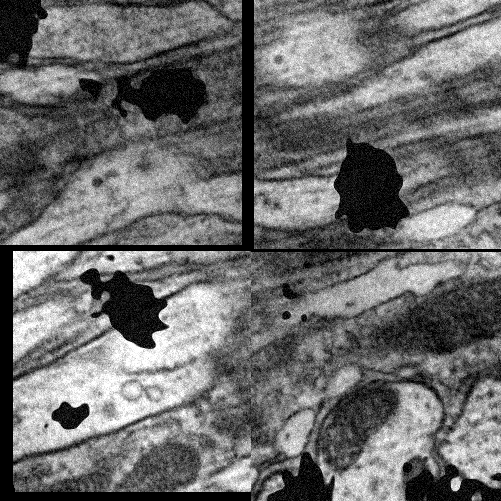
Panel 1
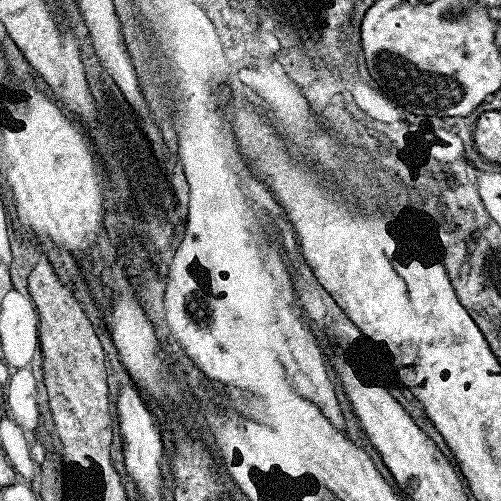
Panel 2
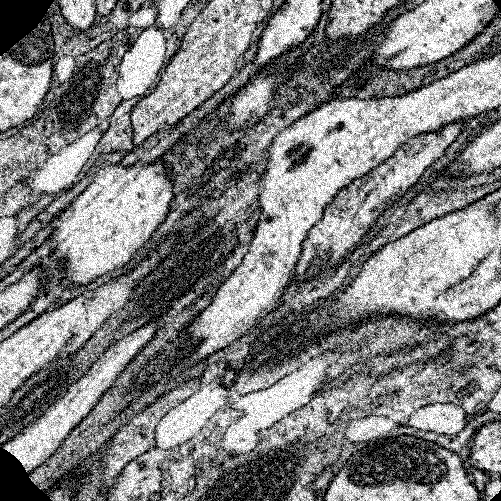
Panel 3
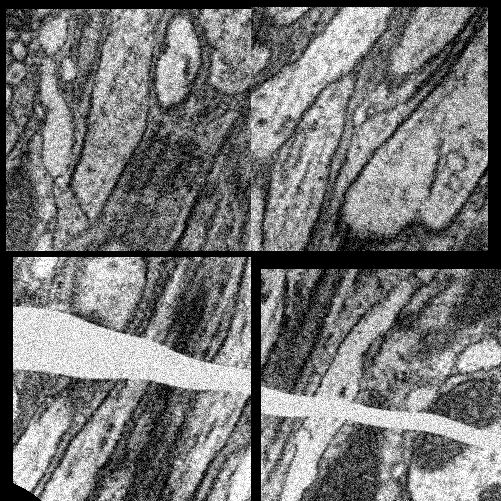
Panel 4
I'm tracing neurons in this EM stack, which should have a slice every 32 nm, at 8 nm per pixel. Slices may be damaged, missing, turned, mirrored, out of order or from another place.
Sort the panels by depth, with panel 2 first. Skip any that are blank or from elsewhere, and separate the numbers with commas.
2, 3, 1, 4

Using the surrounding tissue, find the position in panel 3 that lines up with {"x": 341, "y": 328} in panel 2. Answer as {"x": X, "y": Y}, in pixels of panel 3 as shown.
{"x": 427, "y": 209}

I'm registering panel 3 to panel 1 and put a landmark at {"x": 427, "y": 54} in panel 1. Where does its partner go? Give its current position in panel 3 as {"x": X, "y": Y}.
{"x": 54, "y": 316}

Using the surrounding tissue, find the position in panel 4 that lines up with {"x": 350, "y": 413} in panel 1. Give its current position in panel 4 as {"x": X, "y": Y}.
{"x": 452, "y": 408}

